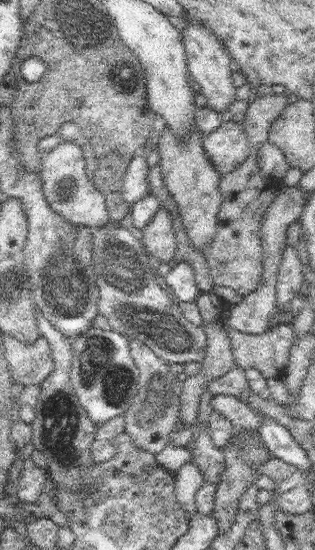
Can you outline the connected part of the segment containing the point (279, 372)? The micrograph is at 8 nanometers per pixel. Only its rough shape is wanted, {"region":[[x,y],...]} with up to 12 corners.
{"region":[[279,323],[261,335],[225,329],[237,367],[285,375],[297,339]]}

